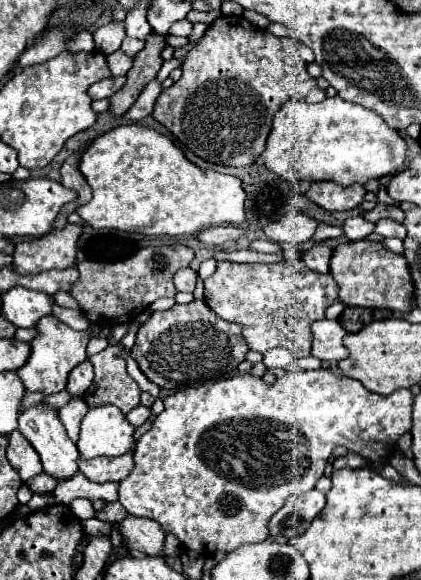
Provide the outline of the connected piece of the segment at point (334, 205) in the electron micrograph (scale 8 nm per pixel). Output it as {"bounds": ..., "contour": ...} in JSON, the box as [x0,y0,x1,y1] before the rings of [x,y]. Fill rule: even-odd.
{"bounds":[305,181,365,211],"contour":[[[317,181],[317,183],[311,183],[305,195],[307,199],[311,199],[313,203],[317,203],[327,211],[349,211],[363,201],[365,189],[363,185],[357,185],[357,183],[343,187],[333,181]]]}

